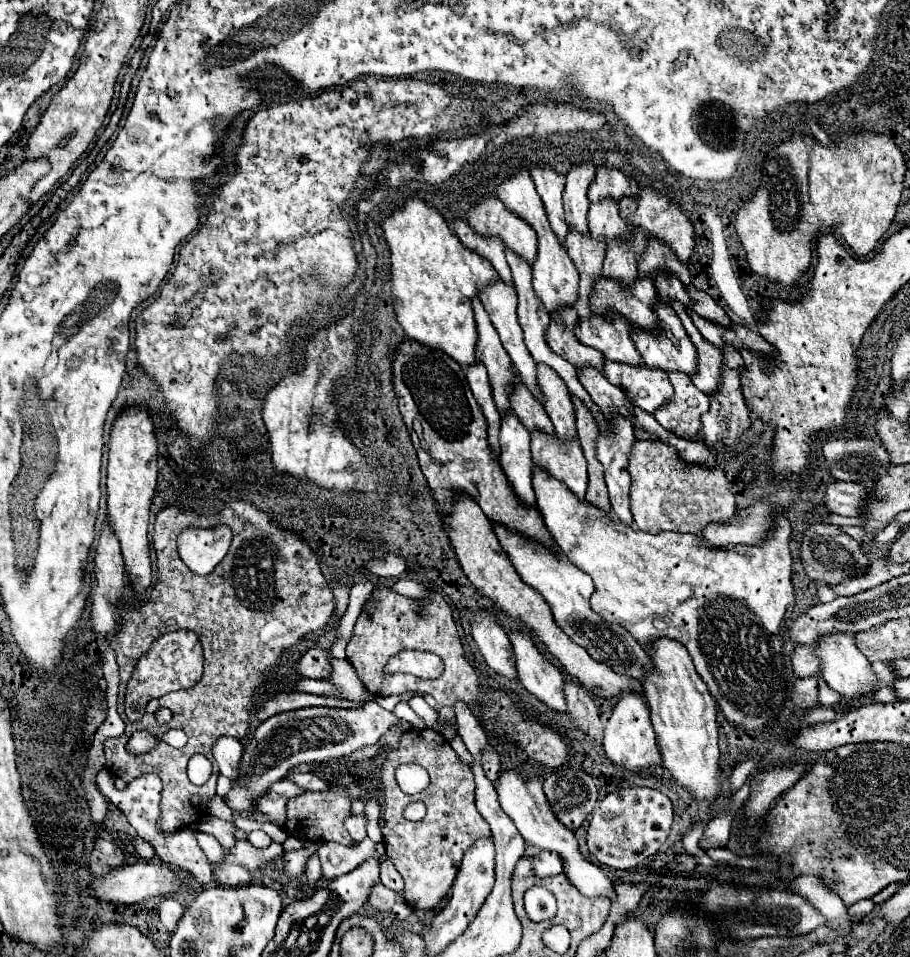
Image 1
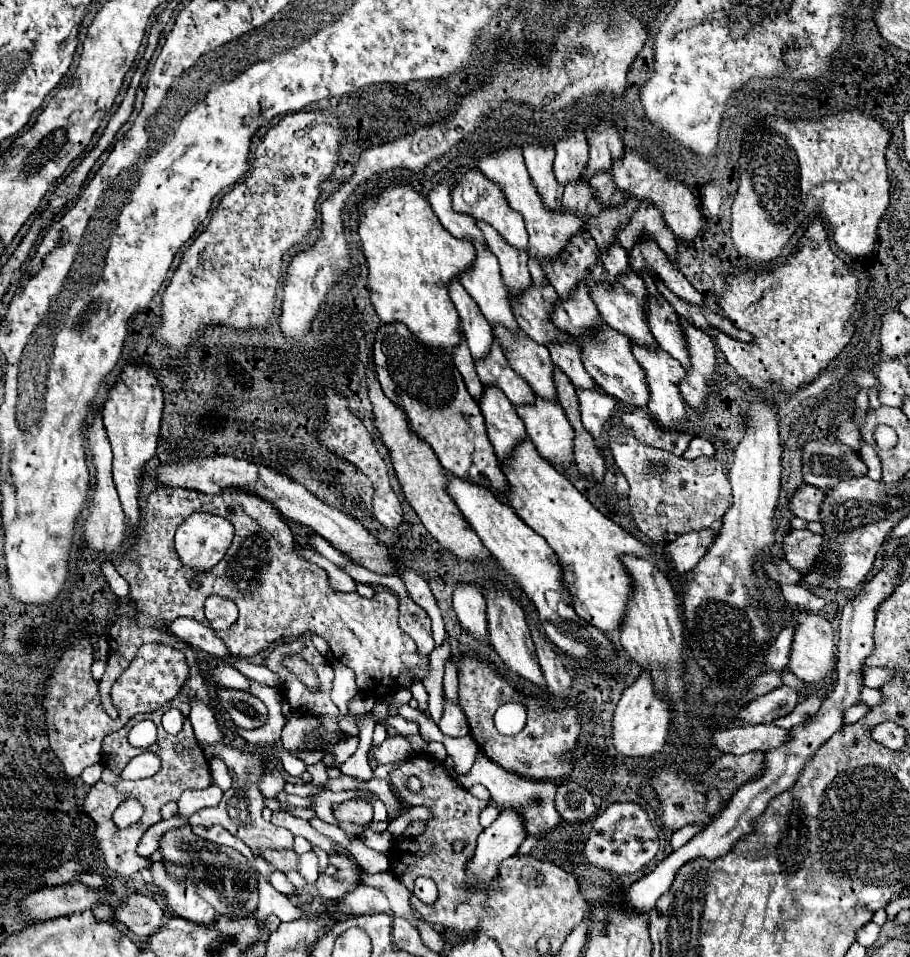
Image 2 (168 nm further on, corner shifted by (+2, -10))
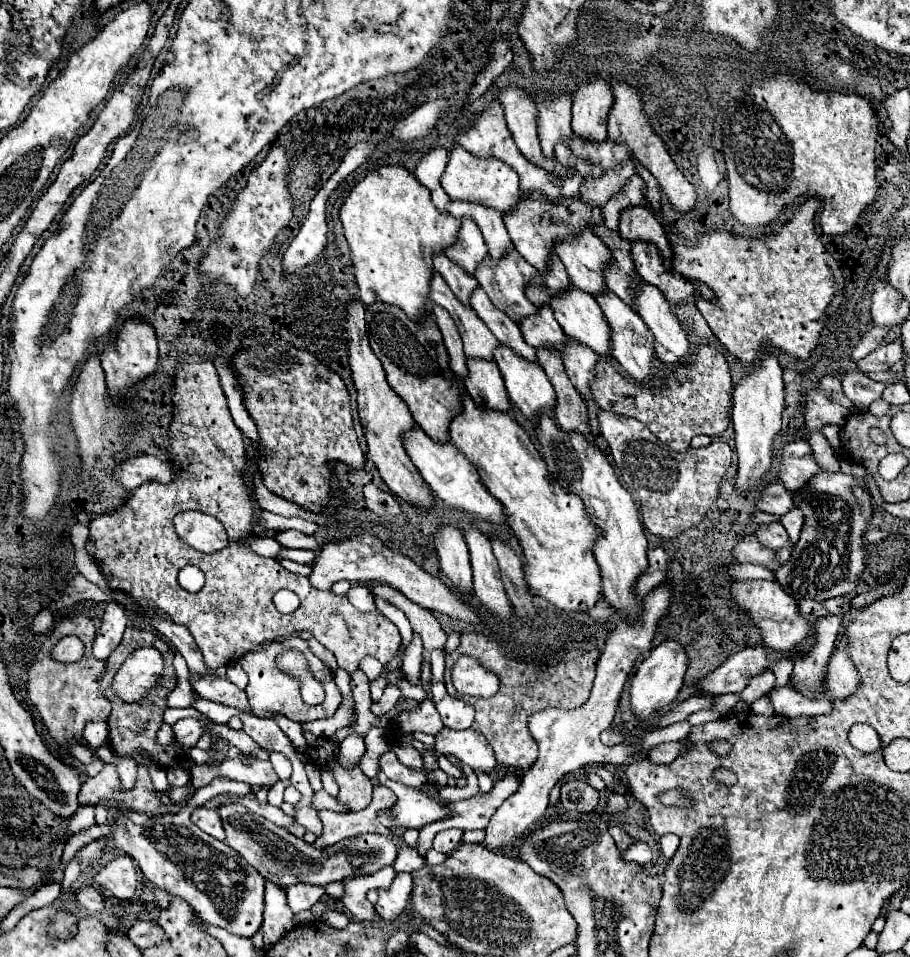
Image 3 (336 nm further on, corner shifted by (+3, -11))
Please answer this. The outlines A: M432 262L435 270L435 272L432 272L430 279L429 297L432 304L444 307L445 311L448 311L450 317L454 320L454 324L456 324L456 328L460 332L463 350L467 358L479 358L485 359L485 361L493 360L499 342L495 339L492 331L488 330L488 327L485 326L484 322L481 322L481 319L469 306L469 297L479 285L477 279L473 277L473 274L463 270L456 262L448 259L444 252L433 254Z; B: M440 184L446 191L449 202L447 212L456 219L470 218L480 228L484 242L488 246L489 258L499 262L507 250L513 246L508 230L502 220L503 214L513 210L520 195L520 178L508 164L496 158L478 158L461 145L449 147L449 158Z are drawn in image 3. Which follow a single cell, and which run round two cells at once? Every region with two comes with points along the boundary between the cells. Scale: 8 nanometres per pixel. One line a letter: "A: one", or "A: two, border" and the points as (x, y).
A: two, border (435, 272), (439, 274), (452, 293), (468, 305)
B: two, border (449, 199), (481, 202), (495, 208), (502, 214)

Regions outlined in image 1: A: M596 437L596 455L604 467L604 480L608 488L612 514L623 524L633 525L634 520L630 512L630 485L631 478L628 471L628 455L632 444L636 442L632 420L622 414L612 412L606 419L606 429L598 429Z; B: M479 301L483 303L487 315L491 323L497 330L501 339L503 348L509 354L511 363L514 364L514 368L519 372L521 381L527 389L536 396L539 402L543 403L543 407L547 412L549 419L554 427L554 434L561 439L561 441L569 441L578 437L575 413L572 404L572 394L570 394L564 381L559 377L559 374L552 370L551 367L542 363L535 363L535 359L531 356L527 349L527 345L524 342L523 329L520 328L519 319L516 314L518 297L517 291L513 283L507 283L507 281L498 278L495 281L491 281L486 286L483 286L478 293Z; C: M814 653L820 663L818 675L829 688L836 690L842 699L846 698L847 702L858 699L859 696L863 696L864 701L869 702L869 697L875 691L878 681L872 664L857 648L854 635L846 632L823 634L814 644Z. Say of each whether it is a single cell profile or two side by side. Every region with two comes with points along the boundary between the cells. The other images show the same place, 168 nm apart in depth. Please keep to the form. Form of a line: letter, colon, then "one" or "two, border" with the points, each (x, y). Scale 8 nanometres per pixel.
A: one
B: two, border (536, 363), (536, 385), (542, 401)
C: one

